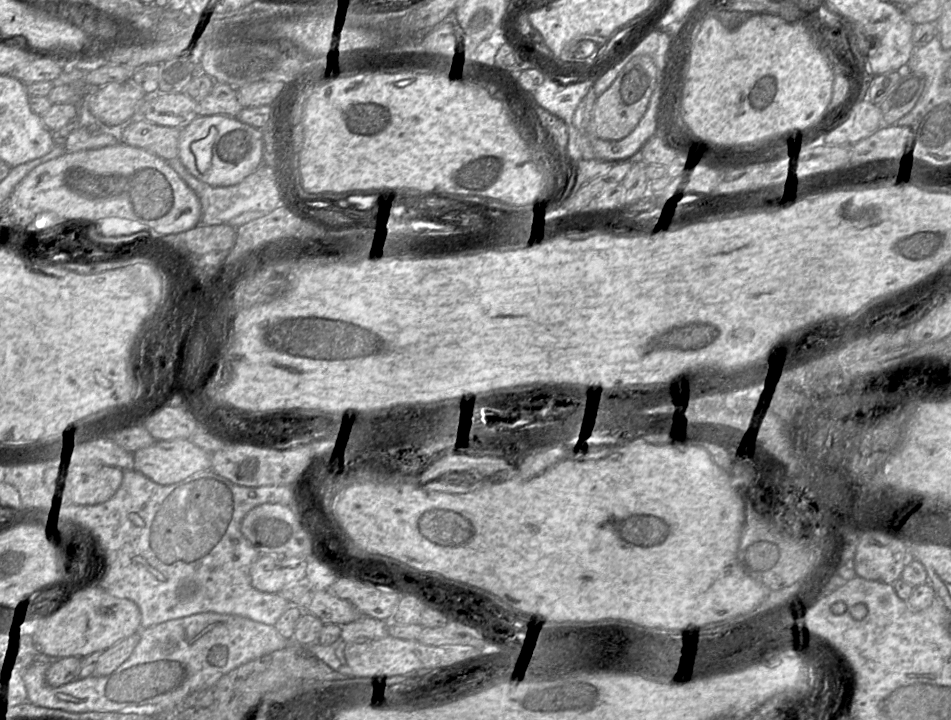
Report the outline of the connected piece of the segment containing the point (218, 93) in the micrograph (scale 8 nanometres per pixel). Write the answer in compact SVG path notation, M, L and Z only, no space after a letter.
M216 83L210 94L197 103L197 116L224 115L236 117L242 110L236 89L226 83Z

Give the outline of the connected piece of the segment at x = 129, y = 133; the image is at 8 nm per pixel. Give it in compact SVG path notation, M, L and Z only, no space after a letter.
M141 120L126 127L119 142L145 149L168 161L178 158L180 130Z

